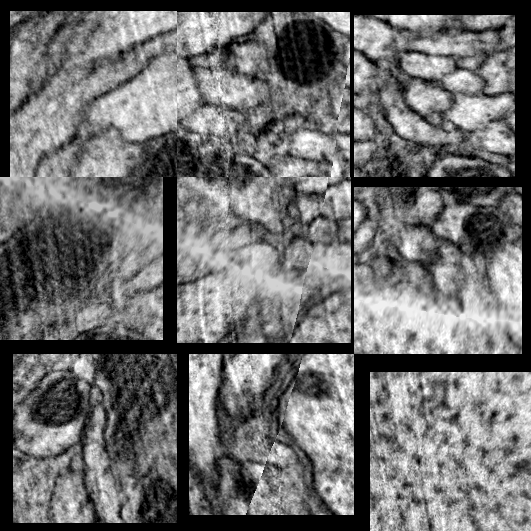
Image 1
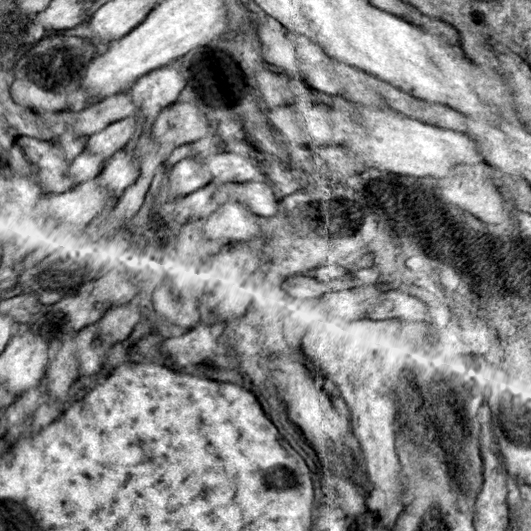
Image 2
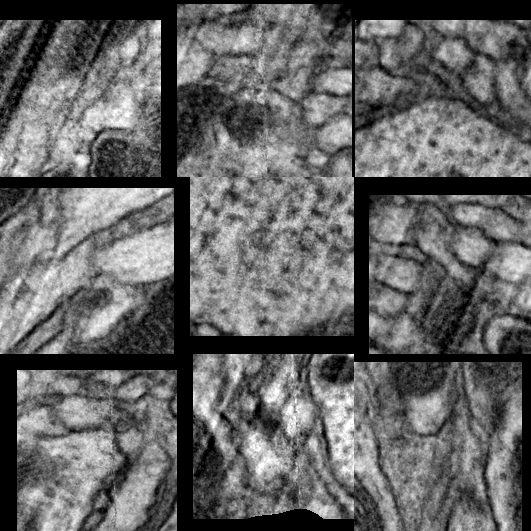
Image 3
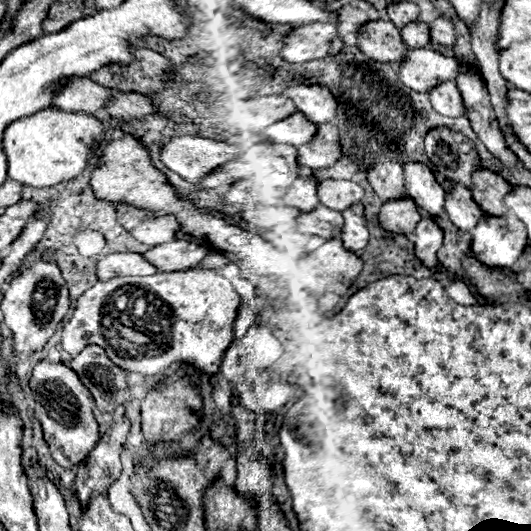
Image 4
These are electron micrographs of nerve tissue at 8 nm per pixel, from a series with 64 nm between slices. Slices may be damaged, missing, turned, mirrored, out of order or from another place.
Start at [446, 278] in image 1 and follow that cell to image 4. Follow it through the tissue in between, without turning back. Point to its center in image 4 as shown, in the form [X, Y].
[429, 241]

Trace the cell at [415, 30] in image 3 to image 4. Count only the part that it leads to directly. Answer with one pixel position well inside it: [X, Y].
[356, 237]

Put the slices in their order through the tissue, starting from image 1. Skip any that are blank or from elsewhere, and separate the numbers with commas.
1, 2, 3, 4

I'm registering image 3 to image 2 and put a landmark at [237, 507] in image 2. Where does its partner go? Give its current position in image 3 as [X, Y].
[204, 212]

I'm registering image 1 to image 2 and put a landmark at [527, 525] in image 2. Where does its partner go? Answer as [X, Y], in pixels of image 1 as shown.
[65, 491]

